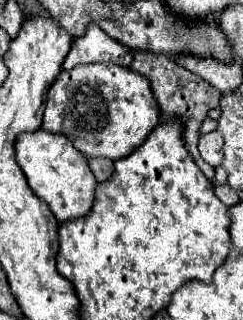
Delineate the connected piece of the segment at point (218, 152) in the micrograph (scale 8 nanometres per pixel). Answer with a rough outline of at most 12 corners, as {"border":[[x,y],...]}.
{"border":[[201,135],[199,153],[211,167],[223,161],[223,135]]}

